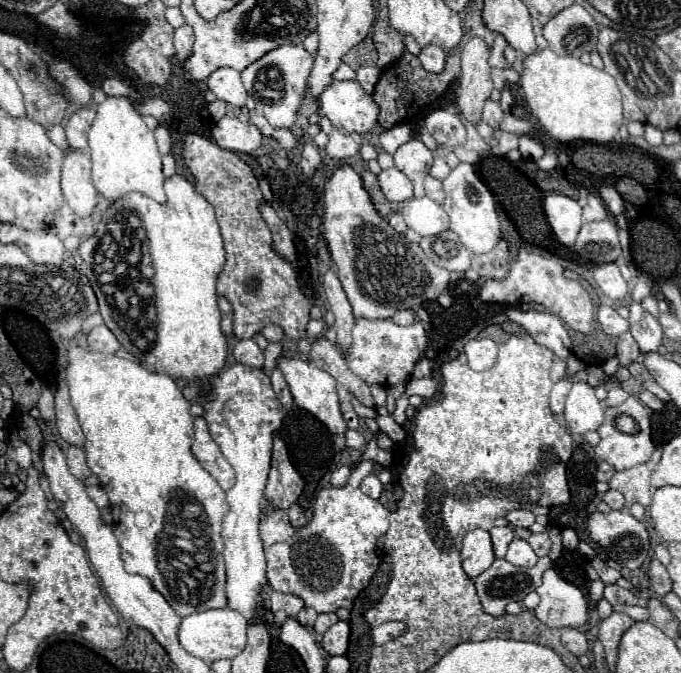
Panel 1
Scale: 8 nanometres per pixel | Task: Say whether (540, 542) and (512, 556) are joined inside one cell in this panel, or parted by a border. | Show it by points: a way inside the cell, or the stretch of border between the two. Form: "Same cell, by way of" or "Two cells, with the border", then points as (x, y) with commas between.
Two cells, with the border (527, 540), (527, 543), (529, 543), (529, 545), (533, 548), (533, 551), (535, 551), (535, 553), (538, 555), (538, 558)

